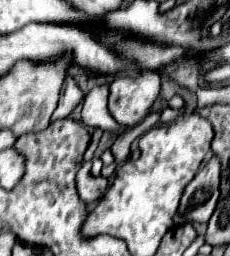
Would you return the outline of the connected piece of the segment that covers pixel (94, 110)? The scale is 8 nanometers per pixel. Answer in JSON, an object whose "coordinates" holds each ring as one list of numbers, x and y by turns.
{"coordinates":[[96,85,84,97,82,121,92,127,100,127,104,131,110,131,114,135,124,135,128,129,128,127,116,123,116,119,108,111,108,85]]}

